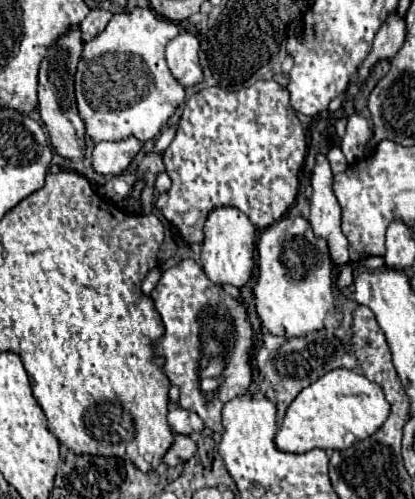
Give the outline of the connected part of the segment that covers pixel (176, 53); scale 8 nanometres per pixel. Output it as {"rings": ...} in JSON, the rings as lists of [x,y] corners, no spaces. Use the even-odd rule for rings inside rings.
{"rings":[[[180,31],[168,45],[166,45],[166,61],[172,71],[172,75],[184,85],[196,85],[202,79],[202,69],[198,65],[198,37]]]}

